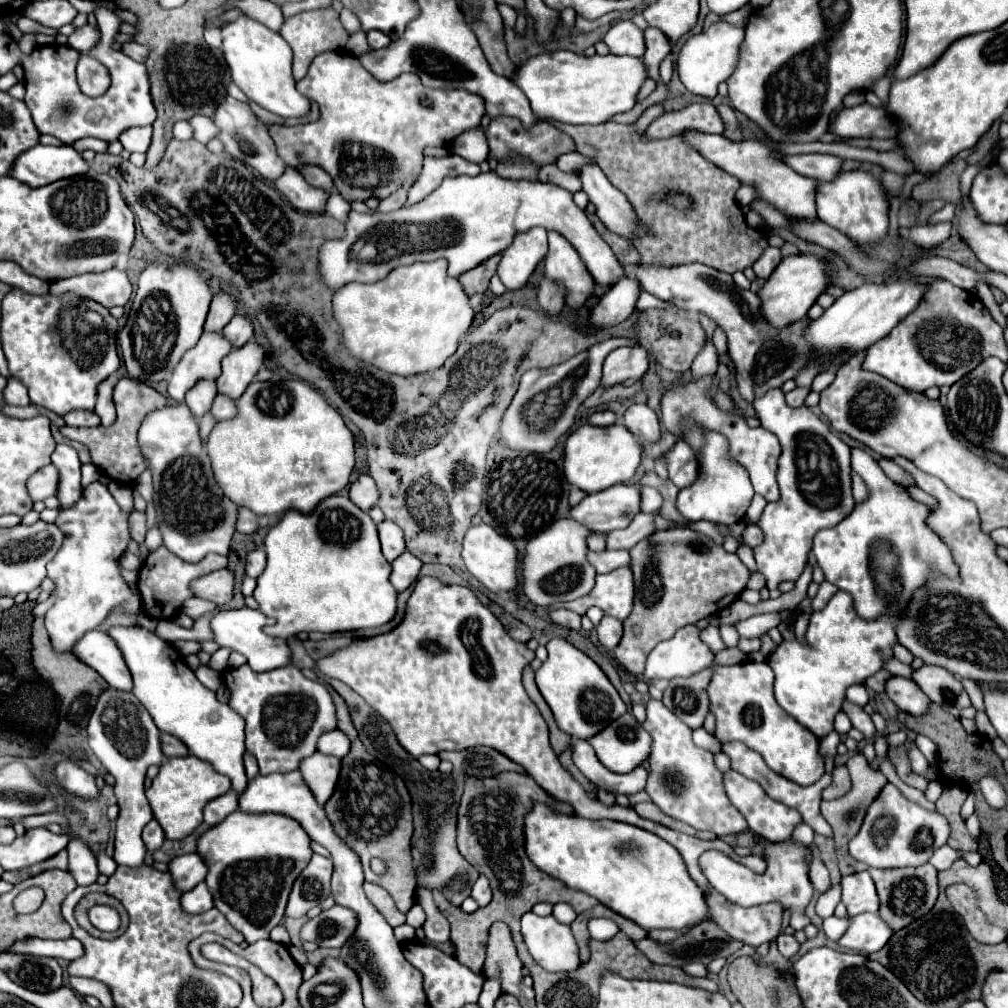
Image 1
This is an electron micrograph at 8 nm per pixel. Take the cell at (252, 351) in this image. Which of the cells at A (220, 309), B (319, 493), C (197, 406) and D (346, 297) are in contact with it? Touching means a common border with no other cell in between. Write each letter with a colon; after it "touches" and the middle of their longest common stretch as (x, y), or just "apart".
A: apart
B: touches (246, 388)
C: touches (216, 387)
D: apart

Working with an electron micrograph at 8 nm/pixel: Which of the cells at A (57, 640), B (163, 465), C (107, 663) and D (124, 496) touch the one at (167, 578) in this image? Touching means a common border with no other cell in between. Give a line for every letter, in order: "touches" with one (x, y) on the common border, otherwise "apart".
A: touches (141, 600)
B: touches (191, 562)
C: apart
D: apart

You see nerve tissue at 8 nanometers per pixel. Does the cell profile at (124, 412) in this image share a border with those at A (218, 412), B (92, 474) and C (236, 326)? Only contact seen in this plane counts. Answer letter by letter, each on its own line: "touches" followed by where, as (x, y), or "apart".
A: apart
B: touches (97, 467)
C: apart

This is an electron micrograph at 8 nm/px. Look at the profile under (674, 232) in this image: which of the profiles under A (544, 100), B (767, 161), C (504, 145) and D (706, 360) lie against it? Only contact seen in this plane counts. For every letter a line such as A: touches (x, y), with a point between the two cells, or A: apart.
A: touches (585, 124)
B: touches (710, 161)
C: touches (569, 136)
D: apart

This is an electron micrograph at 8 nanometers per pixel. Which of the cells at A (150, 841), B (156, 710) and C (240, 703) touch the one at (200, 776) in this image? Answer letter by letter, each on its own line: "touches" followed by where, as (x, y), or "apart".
A: touches (160, 827)
B: touches (212, 768)
C: apart

